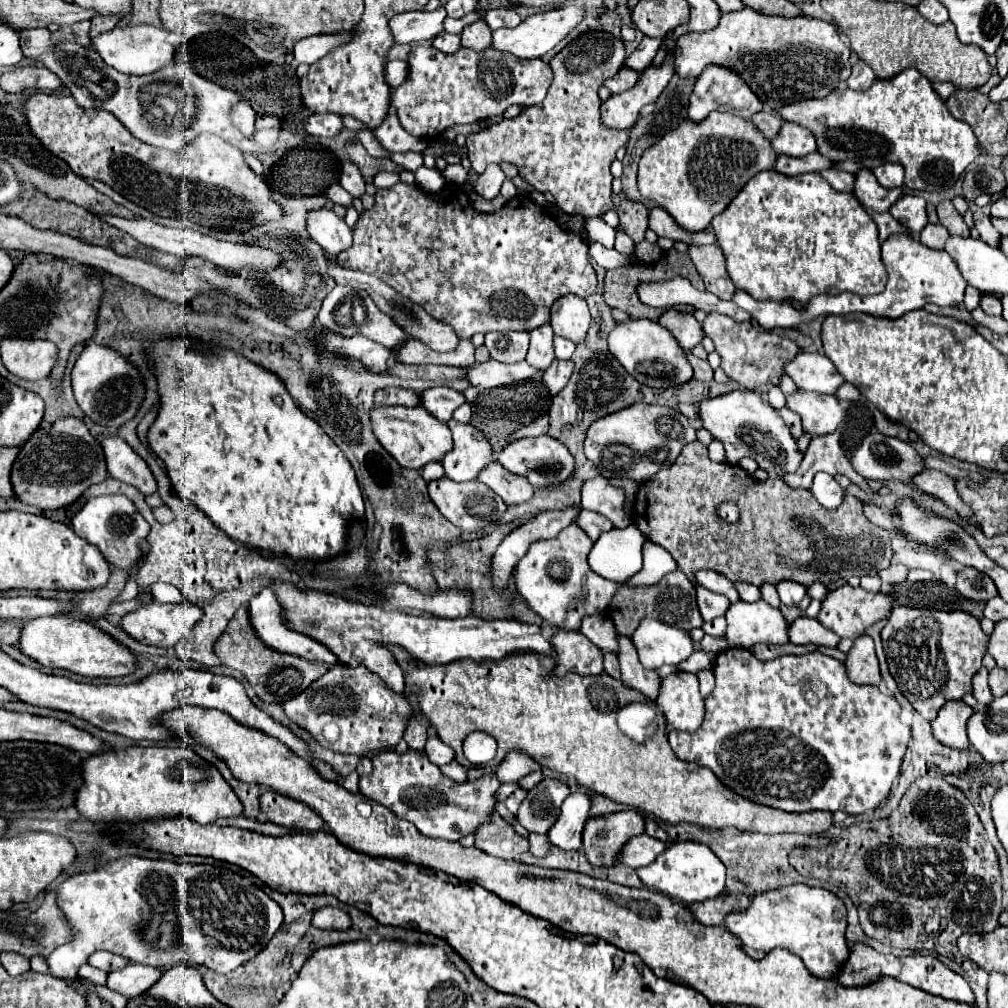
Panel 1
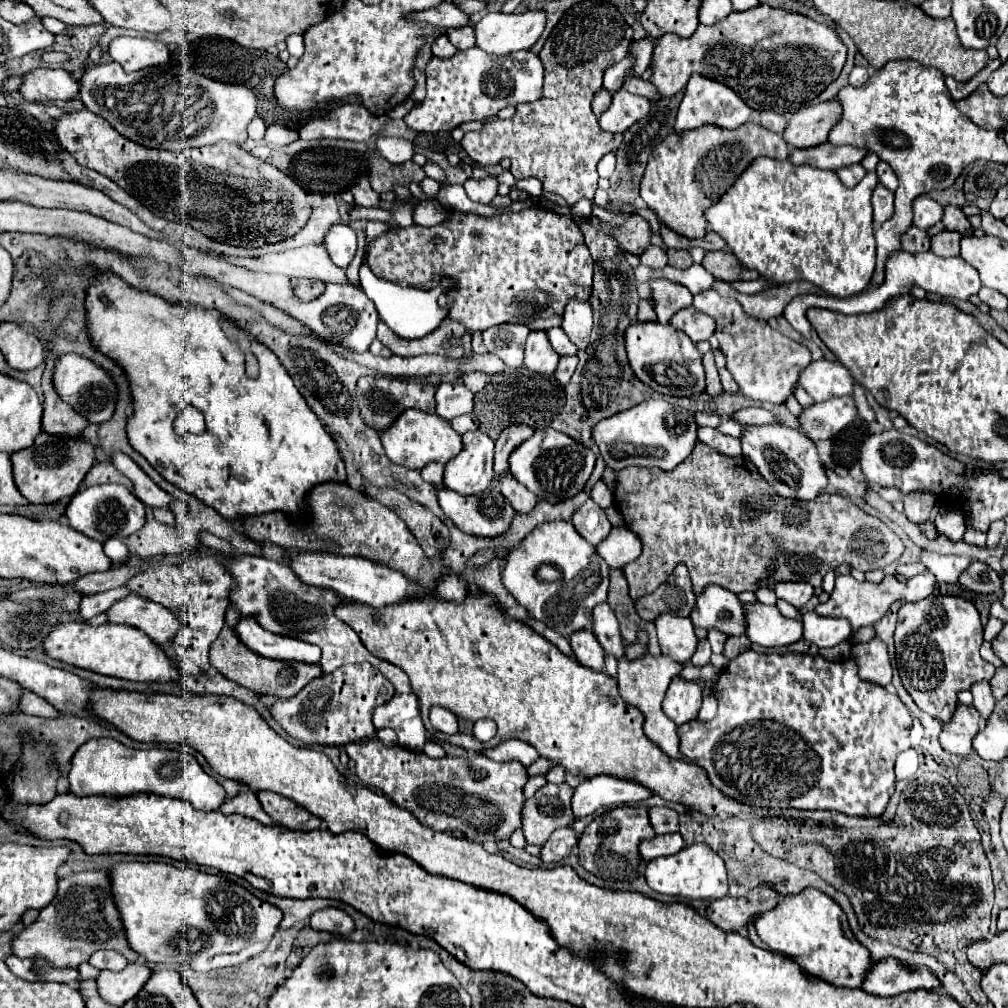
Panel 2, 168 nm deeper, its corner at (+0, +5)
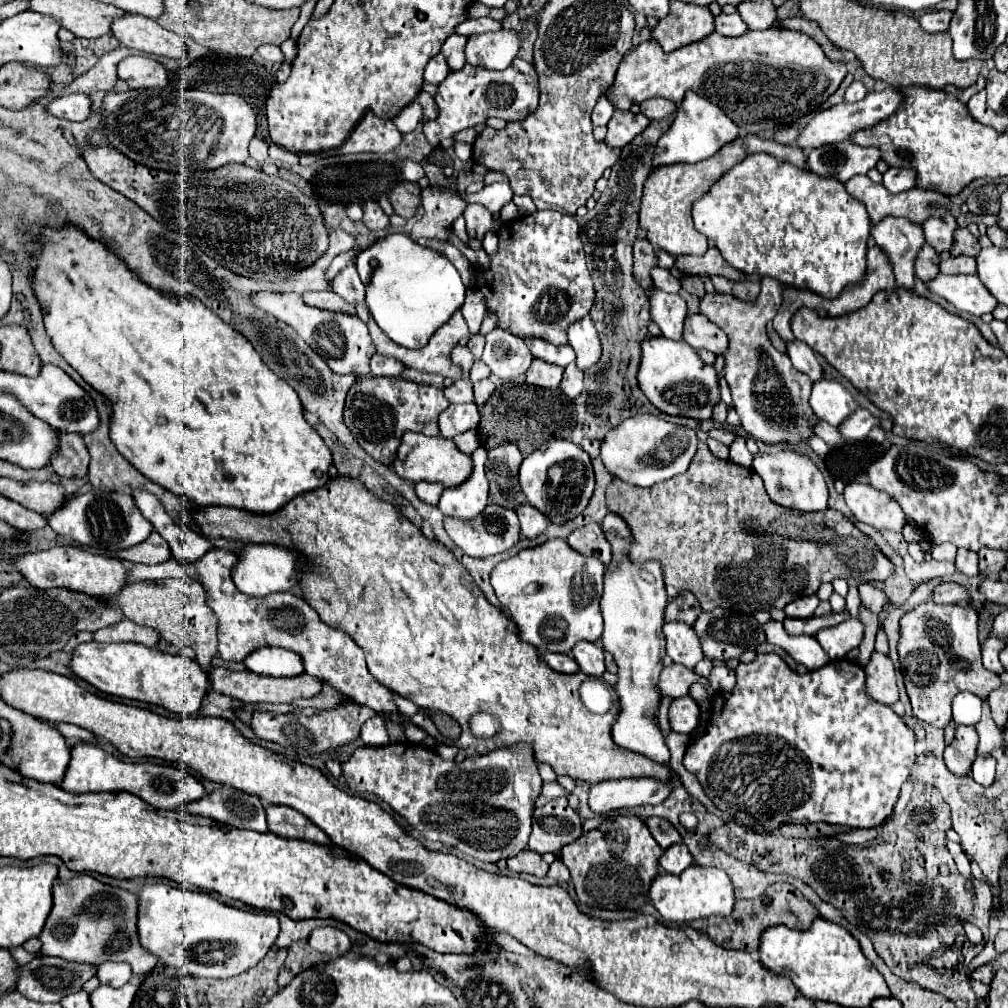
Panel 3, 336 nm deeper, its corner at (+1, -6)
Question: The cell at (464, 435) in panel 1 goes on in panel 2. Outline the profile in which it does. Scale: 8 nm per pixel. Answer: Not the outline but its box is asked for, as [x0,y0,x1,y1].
[445,430,495,494]

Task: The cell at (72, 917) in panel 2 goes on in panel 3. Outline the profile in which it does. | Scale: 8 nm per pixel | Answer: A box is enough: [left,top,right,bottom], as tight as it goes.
[40,875,158,975]

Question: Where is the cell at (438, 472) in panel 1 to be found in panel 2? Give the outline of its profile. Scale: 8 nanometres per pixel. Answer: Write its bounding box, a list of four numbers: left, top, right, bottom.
[421,464,443,488]

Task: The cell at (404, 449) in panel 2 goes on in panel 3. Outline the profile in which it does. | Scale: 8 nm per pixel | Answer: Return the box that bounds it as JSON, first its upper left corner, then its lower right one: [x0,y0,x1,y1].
[392,431,472,487]

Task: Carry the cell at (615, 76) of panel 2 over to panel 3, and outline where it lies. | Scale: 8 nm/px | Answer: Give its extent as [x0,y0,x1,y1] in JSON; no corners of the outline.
[592,95,614,127]

